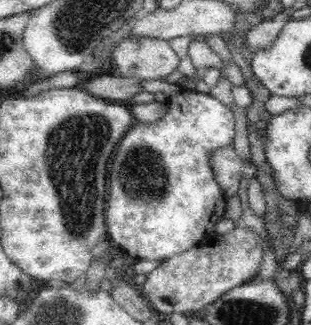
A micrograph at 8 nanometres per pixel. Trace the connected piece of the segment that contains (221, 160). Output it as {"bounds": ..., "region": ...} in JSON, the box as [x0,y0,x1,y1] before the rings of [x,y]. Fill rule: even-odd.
{"bounds":[210,141,257,199],"region":[[[233,141],[225,148],[217,148],[211,152],[210,166],[215,175],[215,181],[222,188],[223,196],[226,199],[236,198],[239,184],[241,184],[241,175],[243,180],[251,182],[257,178],[257,166],[252,162],[243,162],[235,153]]]}

